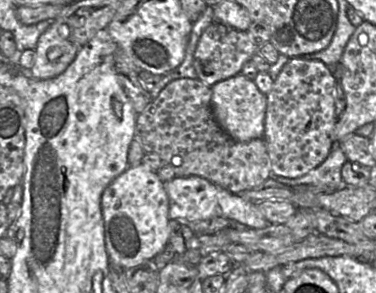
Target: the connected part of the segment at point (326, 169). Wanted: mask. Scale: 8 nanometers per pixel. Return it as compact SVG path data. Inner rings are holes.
M335 145L328 157L316 168L297 178L286 178L274 176L276 180L284 185L295 187L299 185L318 185L324 184L329 186L333 191L339 190L344 185L341 169L347 161L344 152L339 145Z

